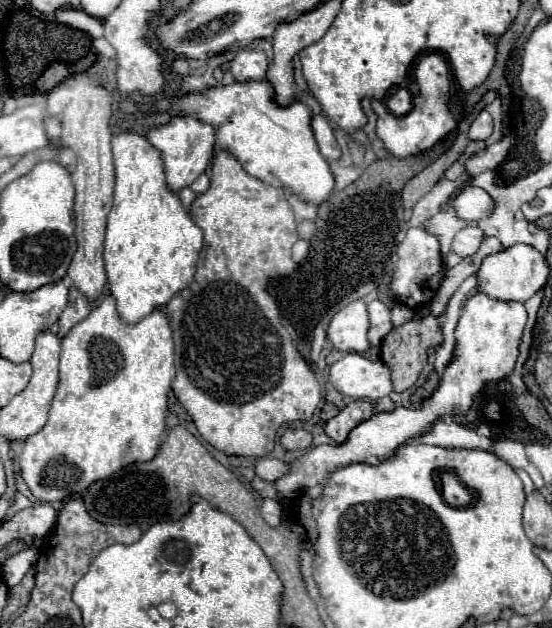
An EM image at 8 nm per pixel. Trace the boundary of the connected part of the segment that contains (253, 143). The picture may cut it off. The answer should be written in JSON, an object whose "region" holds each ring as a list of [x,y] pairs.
{"region":[[[268,80],[234,82],[230,86],[208,88],[202,94],[192,92],[178,96],[176,100],[162,98],[156,102],[156,108],[160,112],[176,108],[178,114],[194,114],[202,122],[212,124],[216,128],[216,146],[232,152],[250,176],[272,186],[290,188],[306,202],[320,204],[334,188],[334,176],[328,170],[326,158],[318,152],[310,130],[310,108],[302,102],[294,102],[286,108],[274,104]]]}

